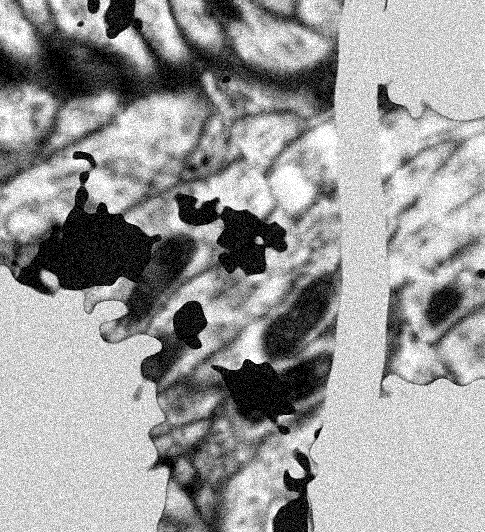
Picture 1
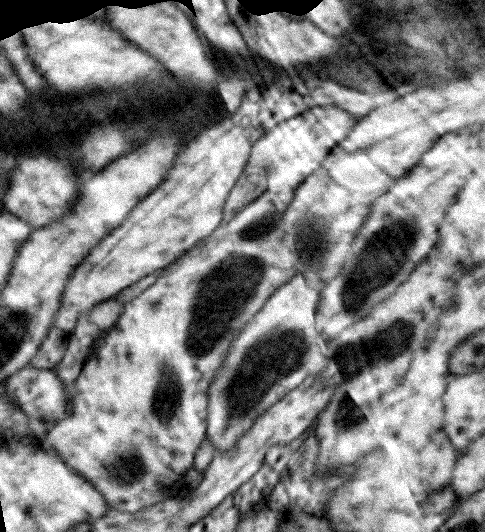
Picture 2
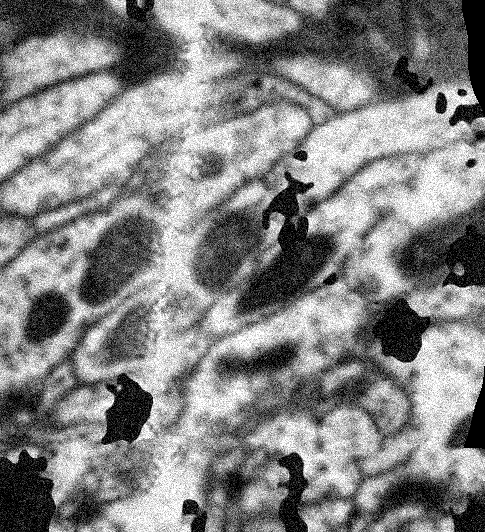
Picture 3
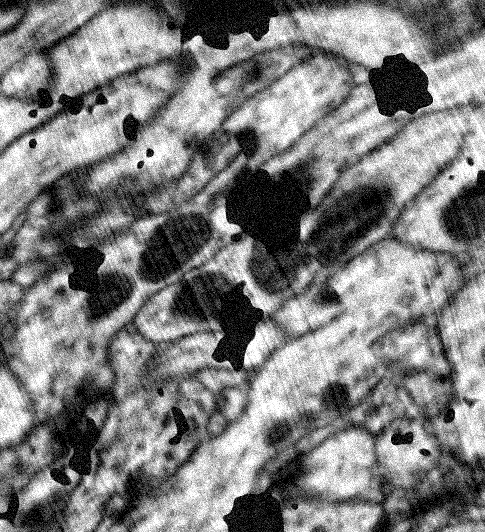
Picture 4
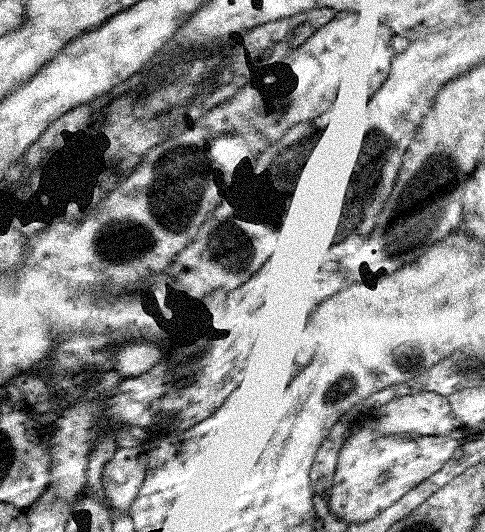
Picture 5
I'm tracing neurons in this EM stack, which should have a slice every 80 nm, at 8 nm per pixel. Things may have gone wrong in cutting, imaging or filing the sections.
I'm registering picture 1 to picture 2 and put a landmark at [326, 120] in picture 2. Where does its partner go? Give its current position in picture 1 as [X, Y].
[284, 121]

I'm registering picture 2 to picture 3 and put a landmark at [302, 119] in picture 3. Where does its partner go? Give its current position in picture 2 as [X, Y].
[347, 114]

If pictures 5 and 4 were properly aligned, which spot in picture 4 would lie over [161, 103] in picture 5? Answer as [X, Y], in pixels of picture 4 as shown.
[164, 183]

